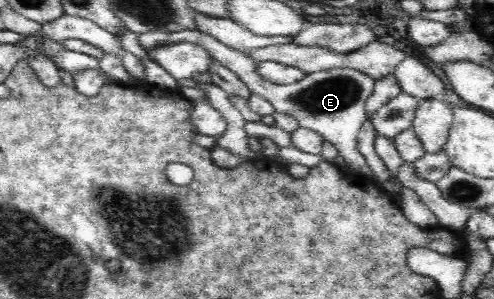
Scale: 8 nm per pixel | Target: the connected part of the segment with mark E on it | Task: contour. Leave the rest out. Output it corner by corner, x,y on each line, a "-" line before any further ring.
188,29
184,31
148,31
148,33
138,34
138,41
146,50
158,49
162,45
172,45
172,43
195,43
205,47
208,52
220,62
222,66
234,72
236,76
250,88
251,92
268,100
275,111
286,113
298,120
300,127
310,129
322,136
326,141
335,145
347,163
347,172
362,175
365,178
372,178
372,170
367,166
365,157
361,155
357,148
357,136
364,123
369,120
369,113
366,109
366,101
375,90
376,80
372,77
349,68
330,69
329,71
306,74
302,81
290,85
275,85
264,80
256,72
255,59
242,54
237,49
232,49
224,43
220,43
214,37
202,33
198,29

